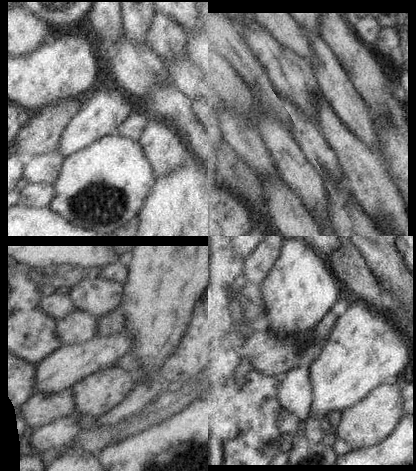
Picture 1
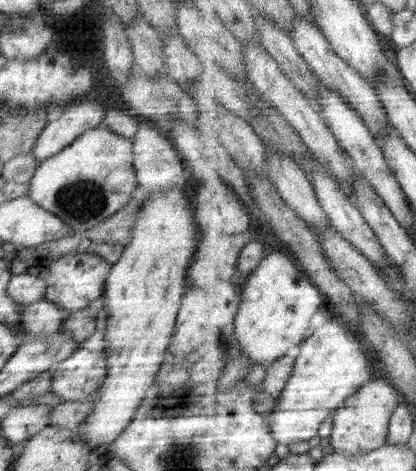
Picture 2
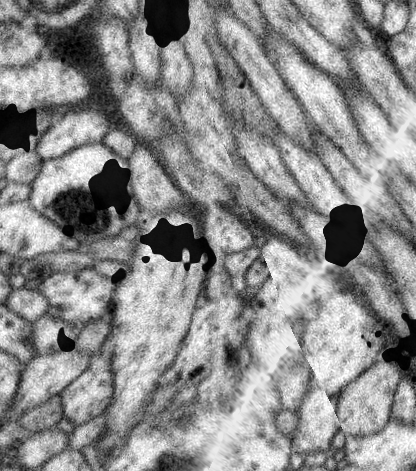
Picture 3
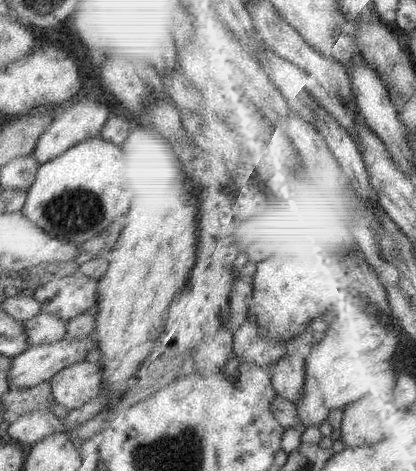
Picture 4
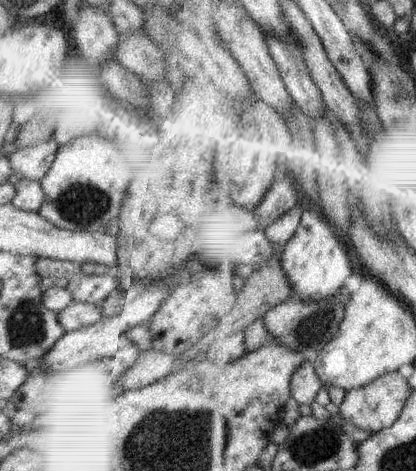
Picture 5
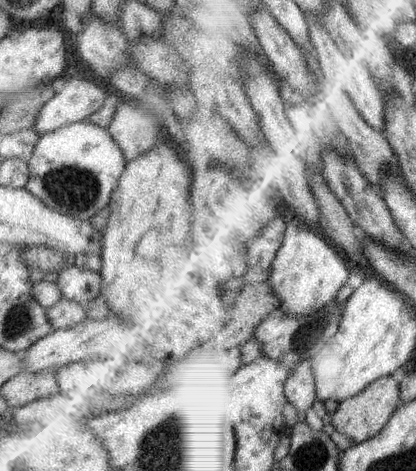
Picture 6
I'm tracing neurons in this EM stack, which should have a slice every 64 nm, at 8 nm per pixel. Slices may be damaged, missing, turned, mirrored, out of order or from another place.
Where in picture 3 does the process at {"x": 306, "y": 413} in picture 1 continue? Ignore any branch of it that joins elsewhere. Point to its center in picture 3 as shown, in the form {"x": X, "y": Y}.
{"x": 293, "y": 387}

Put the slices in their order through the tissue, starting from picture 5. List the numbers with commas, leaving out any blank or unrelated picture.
5, 6, 1, 4, 3, 2

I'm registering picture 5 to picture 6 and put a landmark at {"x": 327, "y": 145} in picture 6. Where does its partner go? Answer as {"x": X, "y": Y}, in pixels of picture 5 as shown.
{"x": 325, "y": 138}

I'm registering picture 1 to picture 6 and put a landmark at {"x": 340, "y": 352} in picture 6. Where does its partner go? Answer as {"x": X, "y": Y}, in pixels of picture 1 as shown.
{"x": 339, "y": 362}

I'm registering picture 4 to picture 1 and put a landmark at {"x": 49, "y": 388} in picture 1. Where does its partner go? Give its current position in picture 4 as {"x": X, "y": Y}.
{"x": 28, "y": 379}

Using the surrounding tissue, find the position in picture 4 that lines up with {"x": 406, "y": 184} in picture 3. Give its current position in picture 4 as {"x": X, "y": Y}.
{"x": 402, "y": 191}

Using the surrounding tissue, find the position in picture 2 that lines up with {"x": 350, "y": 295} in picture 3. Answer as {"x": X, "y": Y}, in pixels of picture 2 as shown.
{"x": 343, "y": 318}

